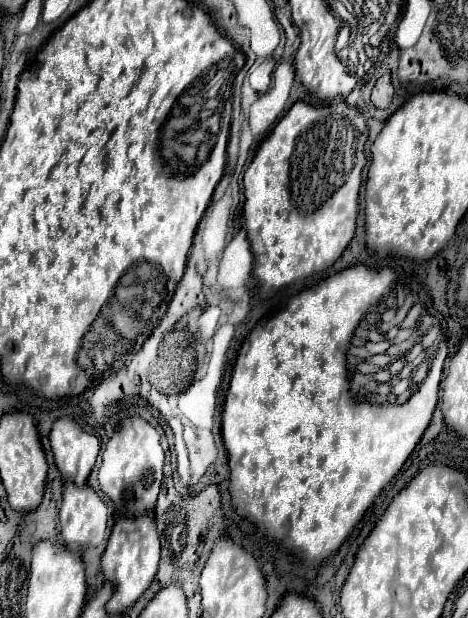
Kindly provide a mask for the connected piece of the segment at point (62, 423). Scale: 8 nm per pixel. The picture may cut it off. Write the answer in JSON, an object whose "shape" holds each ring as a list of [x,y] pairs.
{"shape":[[[58,418],[50,430],[50,446],[64,480],[84,486],[96,462],[100,440],[76,424],[74,418]]]}

